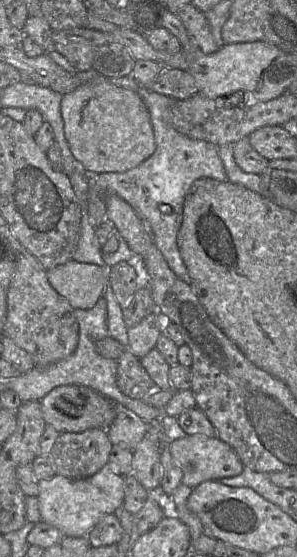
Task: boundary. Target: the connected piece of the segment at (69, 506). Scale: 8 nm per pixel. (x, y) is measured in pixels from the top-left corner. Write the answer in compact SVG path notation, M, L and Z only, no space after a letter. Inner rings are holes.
M108 462L89 478L70 480L56 474L49 480L38 481L41 521L56 527L64 536L86 537L104 516L116 514L123 507L124 478L116 464Z

